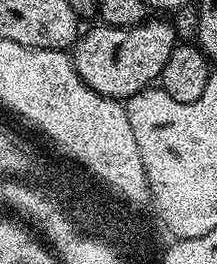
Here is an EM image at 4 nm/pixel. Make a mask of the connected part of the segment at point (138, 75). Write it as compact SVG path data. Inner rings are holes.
M149 19L129 29L96 23L85 37L83 34L77 40L70 56L78 75L91 89L124 103L159 82L162 67L166 67L166 59L170 59L170 51L177 43L178 29L173 22L171 25L168 21Z

